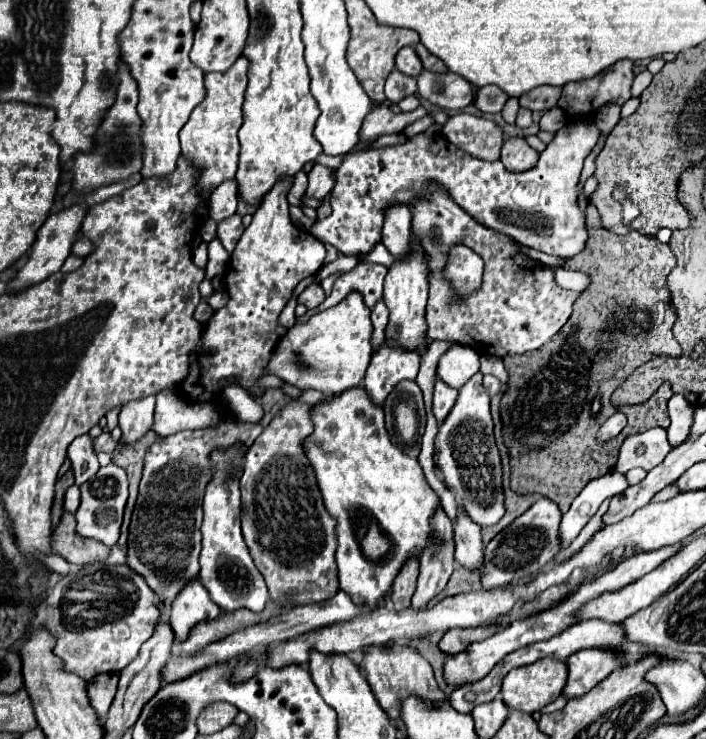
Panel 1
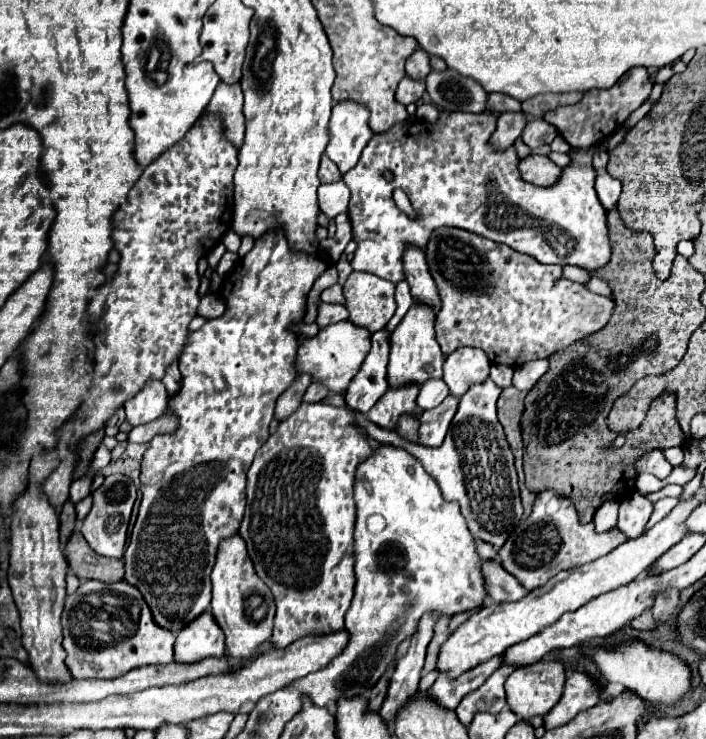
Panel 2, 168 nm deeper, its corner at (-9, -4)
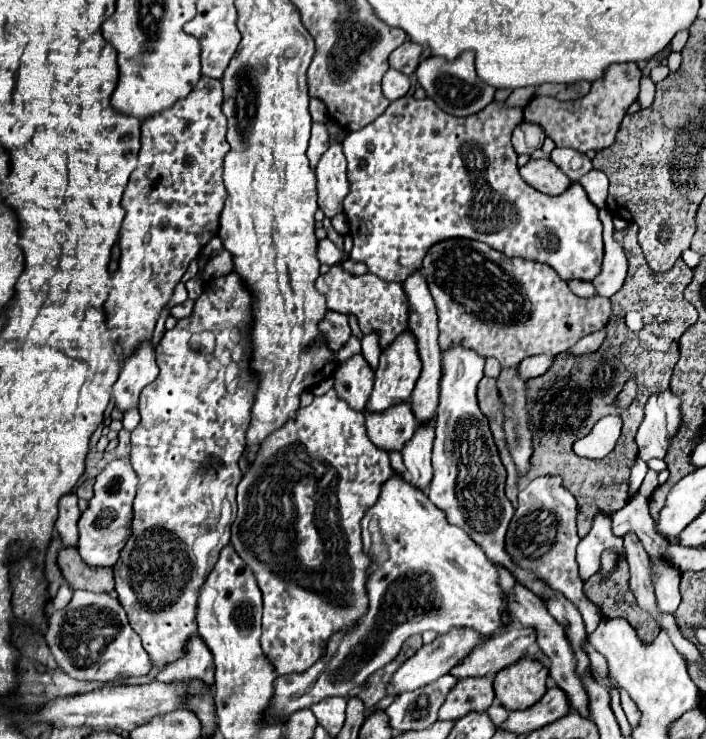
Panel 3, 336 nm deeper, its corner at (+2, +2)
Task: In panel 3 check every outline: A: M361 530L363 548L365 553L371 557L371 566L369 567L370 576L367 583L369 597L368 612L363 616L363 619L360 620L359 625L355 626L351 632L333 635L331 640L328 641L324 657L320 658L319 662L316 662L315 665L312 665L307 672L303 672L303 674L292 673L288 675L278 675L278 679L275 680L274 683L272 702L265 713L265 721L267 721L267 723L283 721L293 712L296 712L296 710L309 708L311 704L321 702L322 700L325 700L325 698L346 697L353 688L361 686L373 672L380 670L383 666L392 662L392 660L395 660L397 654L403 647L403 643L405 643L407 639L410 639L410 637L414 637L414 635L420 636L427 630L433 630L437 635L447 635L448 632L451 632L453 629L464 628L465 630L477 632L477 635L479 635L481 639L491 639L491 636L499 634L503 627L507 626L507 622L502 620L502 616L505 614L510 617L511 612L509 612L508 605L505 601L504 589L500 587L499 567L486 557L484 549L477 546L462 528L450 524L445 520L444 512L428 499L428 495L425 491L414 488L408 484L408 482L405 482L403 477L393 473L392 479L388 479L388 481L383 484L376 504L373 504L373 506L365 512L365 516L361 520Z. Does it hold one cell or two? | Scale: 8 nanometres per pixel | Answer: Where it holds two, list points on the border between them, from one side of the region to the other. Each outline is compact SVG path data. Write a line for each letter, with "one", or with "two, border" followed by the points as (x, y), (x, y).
A: one

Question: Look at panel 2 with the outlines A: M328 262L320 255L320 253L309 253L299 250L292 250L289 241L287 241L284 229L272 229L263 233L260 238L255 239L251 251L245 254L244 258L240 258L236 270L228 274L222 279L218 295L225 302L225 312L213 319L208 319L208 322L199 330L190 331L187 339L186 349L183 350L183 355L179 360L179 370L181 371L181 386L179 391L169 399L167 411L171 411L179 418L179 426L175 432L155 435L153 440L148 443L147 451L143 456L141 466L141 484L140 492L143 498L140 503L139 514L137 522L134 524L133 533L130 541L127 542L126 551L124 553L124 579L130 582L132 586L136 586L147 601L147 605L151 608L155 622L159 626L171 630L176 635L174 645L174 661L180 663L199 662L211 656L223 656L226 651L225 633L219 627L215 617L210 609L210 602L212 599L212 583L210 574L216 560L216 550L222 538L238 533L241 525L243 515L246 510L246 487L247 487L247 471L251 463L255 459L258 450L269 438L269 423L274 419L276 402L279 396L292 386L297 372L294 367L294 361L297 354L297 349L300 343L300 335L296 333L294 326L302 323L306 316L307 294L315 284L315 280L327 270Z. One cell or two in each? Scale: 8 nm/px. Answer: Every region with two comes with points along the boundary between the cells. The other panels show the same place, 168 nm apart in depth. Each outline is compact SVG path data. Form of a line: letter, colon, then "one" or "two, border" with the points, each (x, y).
A: two, border (208, 610), (193, 617), (175, 634)

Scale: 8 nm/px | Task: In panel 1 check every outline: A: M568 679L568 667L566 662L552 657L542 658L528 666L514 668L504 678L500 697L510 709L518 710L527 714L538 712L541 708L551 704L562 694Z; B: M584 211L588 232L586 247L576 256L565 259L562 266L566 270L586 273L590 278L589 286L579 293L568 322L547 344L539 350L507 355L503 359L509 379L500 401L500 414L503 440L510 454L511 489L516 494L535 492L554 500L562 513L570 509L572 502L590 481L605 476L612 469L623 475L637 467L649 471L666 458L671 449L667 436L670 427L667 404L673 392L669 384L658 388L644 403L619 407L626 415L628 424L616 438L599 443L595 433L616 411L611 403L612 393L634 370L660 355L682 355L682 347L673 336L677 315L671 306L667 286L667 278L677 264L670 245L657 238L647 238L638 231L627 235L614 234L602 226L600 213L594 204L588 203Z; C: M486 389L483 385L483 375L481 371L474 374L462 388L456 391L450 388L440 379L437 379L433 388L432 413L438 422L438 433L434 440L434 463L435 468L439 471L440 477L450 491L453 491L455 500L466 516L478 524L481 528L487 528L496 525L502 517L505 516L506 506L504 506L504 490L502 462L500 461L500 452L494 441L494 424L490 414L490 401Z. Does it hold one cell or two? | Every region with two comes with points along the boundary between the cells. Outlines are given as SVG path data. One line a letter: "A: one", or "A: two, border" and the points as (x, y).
A: one
B: two, border (666, 429), (663, 427), (652, 427), (629, 435), (619, 448), (613, 465), (614, 468)
C: two, border (457, 391), (455, 401), (441, 422), (441, 425)

